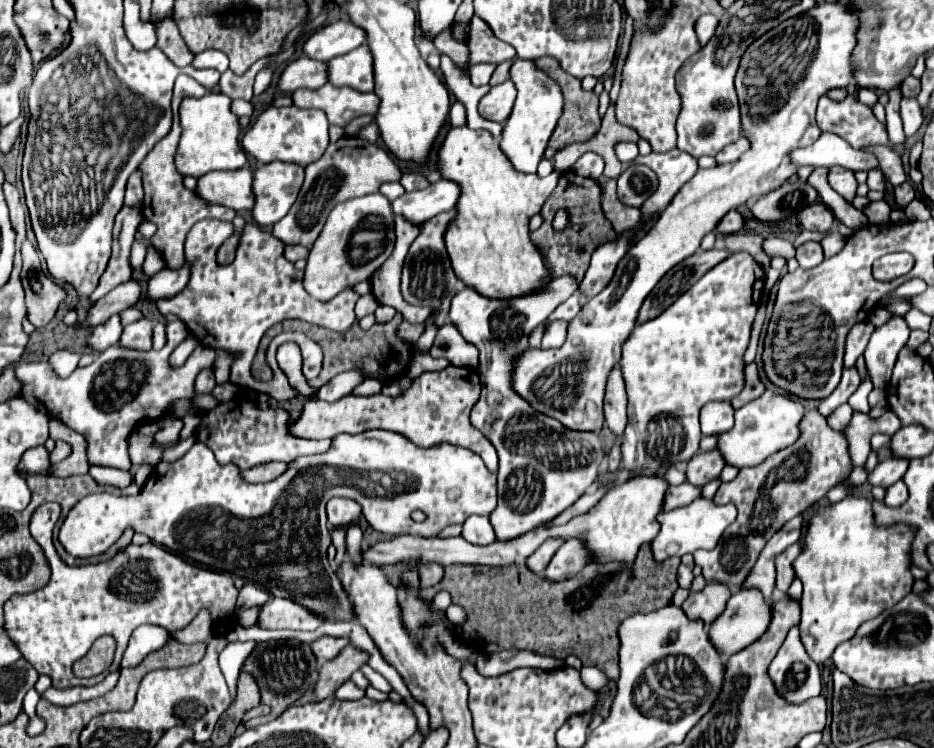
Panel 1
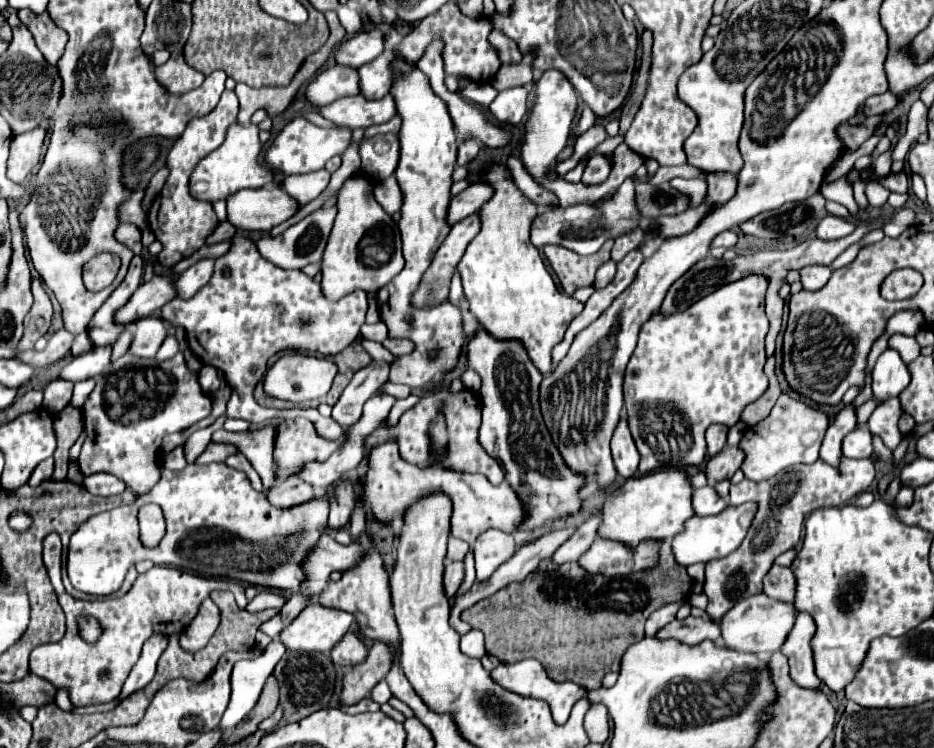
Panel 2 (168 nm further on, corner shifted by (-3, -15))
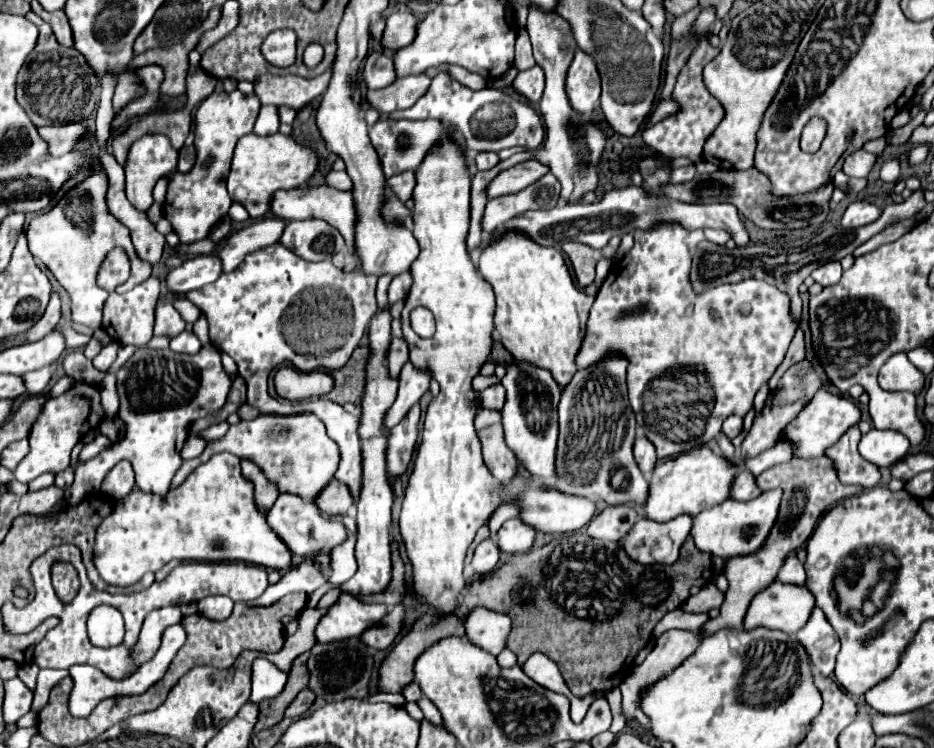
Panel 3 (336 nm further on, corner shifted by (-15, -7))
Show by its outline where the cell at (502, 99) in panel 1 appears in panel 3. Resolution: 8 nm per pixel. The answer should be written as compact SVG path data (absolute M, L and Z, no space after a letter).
M536 65L528 71L518 73L512 87L514 87L516 93L520 93L522 97L526 97L530 103L536 105L542 97L542 91L544 91L544 73L542 73L542 69Z

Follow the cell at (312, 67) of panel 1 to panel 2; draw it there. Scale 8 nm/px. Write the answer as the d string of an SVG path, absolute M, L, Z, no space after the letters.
M334 65L322 71L306 89L306 97L314 105L328 105L340 97L360 93L360 77L354 67Z

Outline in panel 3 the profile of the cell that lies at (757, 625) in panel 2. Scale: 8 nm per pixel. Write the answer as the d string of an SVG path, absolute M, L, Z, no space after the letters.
M774 581L770 587L760 591L760 595L752 599L744 617L744 629L752 631L758 627L766 627L766 629L778 629L786 635L796 635L806 625L812 609L814 609L814 595L806 587Z

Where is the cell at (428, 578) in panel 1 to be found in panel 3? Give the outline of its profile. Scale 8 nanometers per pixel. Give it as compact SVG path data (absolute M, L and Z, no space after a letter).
M482 541L476 551L474 551L474 557L472 557L472 569L476 575L486 575L490 571L496 569L500 561L500 551L496 547L494 541Z

